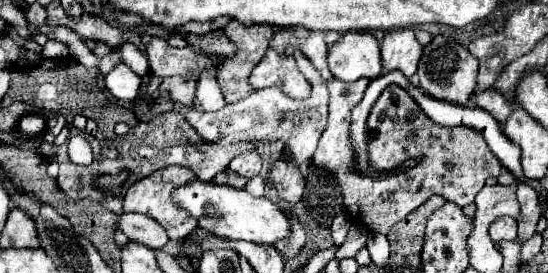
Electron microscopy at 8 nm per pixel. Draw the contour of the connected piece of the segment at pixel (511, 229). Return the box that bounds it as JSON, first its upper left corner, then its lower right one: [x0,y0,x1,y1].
[490,217,516,243]

